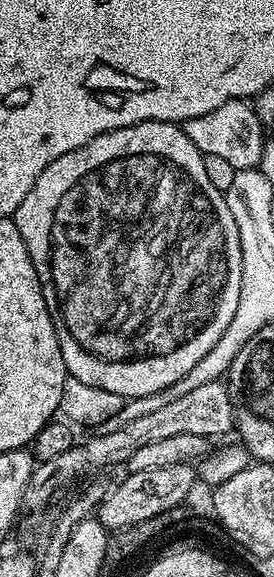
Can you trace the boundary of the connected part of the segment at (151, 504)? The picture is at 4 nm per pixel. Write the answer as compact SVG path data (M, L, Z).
M192 463L163 466L159 470L139 470L129 472L122 484L113 488L113 493L102 495L101 503L95 509L95 519L110 530L120 530L127 526L135 526L139 522L147 522L147 518L155 518L159 514L180 508L186 503L189 491L195 481L195 468Z

